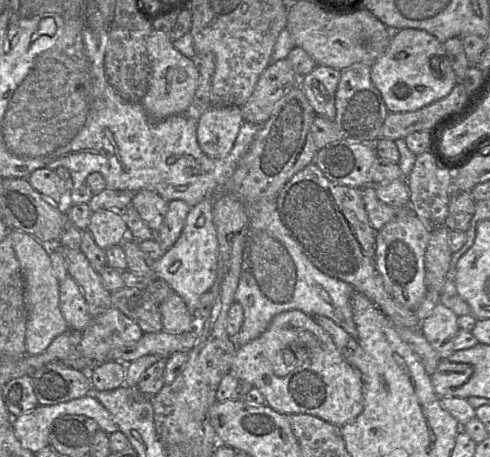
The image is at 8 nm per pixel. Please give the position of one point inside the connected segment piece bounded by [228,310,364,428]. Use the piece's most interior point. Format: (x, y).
(326, 386)

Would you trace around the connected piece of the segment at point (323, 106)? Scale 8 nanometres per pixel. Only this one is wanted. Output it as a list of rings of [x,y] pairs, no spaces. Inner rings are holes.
[[[317,65],[311,73],[299,79],[316,116],[334,121],[335,93],[340,79],[341,71],[323,65]]]

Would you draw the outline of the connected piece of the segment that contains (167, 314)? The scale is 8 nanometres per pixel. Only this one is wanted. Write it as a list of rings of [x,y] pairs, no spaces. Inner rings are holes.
[[[171,293],[159,304],[159,309],[162,318],[162,331],[181,334],[196,329],[198,322],[196,316],[177,293]]]

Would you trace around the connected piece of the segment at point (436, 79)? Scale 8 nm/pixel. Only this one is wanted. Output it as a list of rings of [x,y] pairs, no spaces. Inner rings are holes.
[[[404,28],[390,39],[386,51],[371,66],[371,81],[380,91],[389,112],[411,112],[446,97],[458,83],[444,46],[428,32],[414,28]]]

